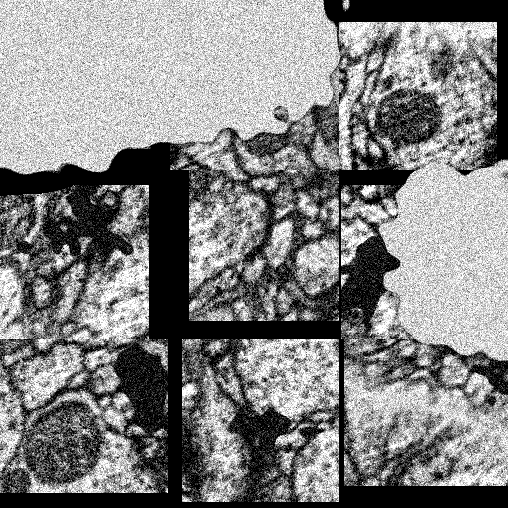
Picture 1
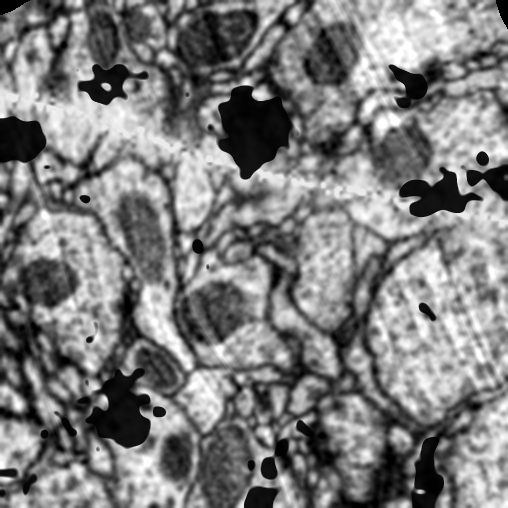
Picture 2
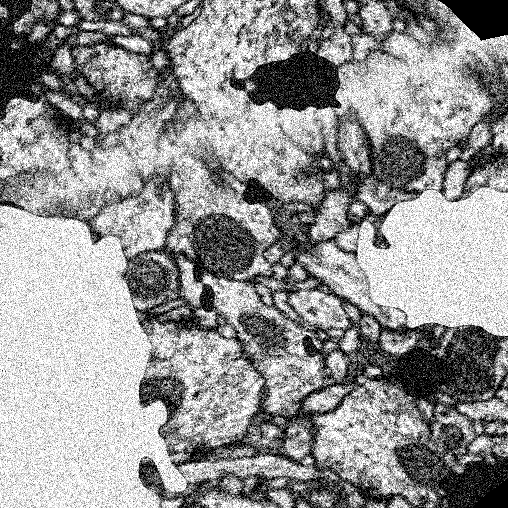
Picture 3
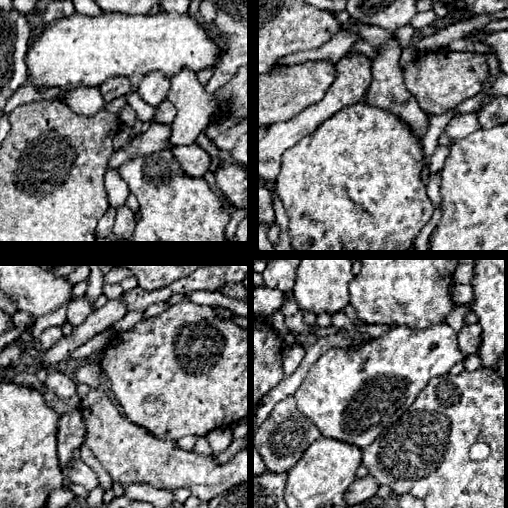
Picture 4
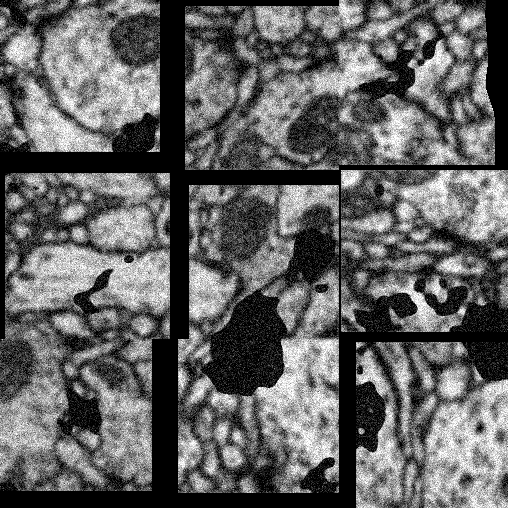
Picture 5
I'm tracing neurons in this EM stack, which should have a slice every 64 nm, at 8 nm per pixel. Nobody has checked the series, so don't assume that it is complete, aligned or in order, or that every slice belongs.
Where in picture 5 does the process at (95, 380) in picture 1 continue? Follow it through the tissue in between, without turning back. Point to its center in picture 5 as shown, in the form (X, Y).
(347, 178)

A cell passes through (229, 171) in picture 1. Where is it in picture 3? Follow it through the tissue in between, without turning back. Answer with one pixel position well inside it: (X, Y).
(425, 406)

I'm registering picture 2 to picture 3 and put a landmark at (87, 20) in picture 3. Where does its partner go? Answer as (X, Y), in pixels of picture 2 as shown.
(404, 487)

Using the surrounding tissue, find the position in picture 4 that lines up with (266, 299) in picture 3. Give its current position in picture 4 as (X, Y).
(183, 494)

